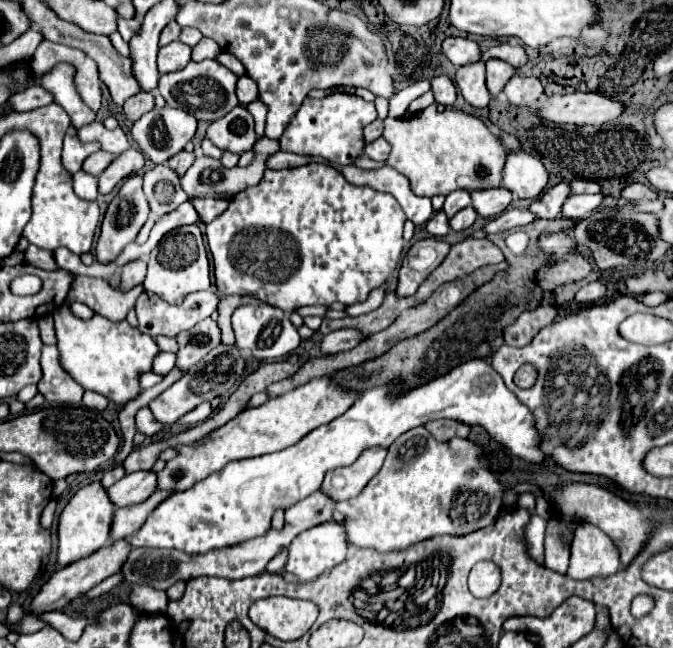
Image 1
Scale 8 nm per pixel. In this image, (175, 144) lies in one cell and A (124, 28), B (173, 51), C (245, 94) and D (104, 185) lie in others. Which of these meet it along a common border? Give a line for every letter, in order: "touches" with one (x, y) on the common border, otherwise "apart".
A: apart
B: apart
C: apart
D: touches (141, 152)

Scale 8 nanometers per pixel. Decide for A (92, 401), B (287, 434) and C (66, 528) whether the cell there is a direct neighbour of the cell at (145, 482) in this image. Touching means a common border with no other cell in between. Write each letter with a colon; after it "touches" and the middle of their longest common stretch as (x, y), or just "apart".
A: apart
B: touches (156, 481)
C: touches (109, 499)

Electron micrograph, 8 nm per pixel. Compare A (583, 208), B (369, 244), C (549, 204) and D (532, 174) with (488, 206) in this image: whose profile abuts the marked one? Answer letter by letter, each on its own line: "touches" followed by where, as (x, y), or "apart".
A: apart
B: apart
C: apart
D: touches (509, 191)

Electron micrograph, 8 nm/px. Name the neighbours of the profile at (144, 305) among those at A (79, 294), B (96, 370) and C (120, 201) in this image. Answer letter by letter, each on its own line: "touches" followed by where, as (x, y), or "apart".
A: touches (138, 297)
B: touches (145, 333)
C: apart

